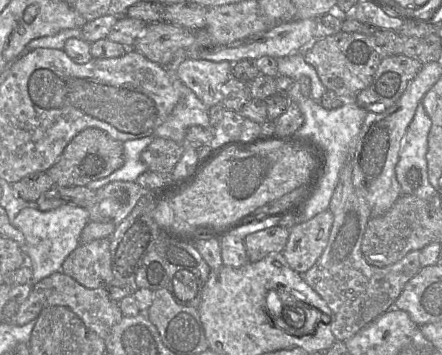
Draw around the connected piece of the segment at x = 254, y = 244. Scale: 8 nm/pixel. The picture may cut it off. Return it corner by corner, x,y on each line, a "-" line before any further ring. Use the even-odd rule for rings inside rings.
276,225
249,234
244,243
250,262
258,262
272,252
283,252
290,234
290,229

